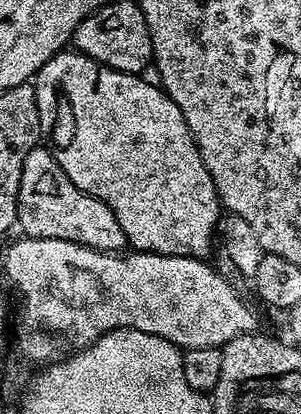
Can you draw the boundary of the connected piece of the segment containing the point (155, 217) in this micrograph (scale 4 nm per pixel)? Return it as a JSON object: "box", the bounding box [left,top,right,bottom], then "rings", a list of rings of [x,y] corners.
{"box":[33,51,221,258],"rings":[[[78,51],[67,52],[53,54],[33,78],[43,126],[51,125],[51,116],[59,109],[47,85],[59,85],[71,108],[71,138],[63,149],[54,150],[61,171],[73,179],[78,189],[101,199],[117,215],[132,250],[166,257],[206,258],[213,249],[211,236],[216,236],[221,221],[221,202],[177,103],[160,86],[150,85],[134,73],[110,69]]]}

